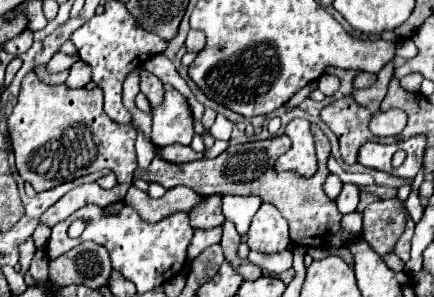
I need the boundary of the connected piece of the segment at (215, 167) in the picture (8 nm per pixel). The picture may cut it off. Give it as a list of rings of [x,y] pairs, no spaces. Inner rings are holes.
[[[314,124],[314,138],[316,138],[316,152],[318,152],[318,172],[316,172],[316,178],[308,178],[308,180],[300,178],[293,171],[276,172],[274,170],[274,162],[278,160],[278,156],[285,153],[291,145],[285,134],[270,138],[270,140],[230,146],[226,152],[222,152],[214,160],[194,160],[194,162],[186,162],[186,164],[170,164],[156,156],[146,170],[138,168],[134,172],[134,178],[142,178],[146,182],[158,182],[166,190],[182,184],[182,186],[192,188],[200,196],[212,196],[212,194],[258,196],[258,198],[262,198],[262,202],[274,204],[280,210],[280,214],[286,218],[286,222],[290,226],[292,244],[306,246],[306,248],[320,246],[322,238],[336,234],[342,240],[342,244],[348,246],[358,236],[352,236],[342,230],[342,226],[340,226],[342,214],[336,210],[336,204],[322,190],[322,184],[328,176],[327,161],[328,154],[330,154],[330,142],[316,124]]]

